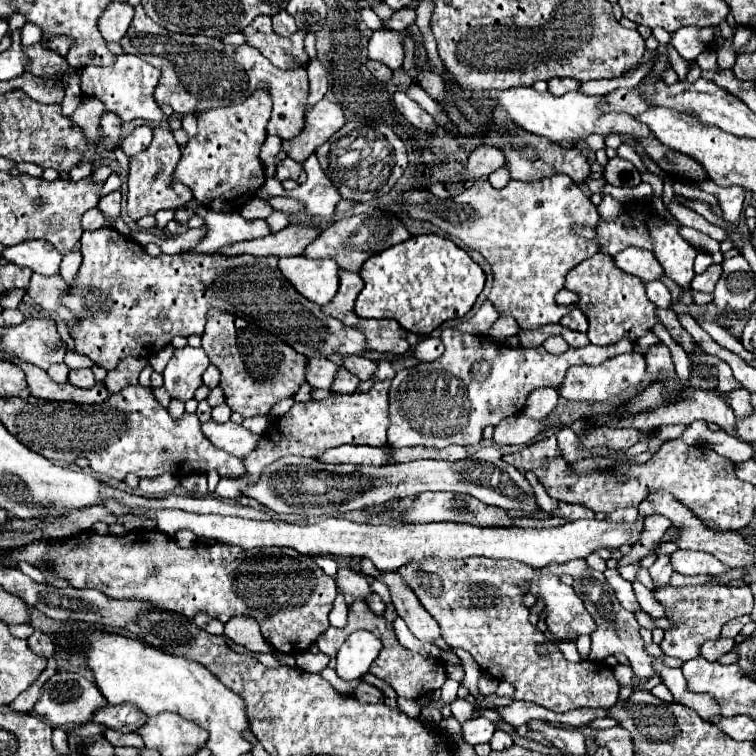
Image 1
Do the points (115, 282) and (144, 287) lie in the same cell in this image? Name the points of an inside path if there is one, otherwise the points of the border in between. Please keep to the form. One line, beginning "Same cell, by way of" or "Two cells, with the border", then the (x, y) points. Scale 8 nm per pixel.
Same cell, by way of (130, 284)

